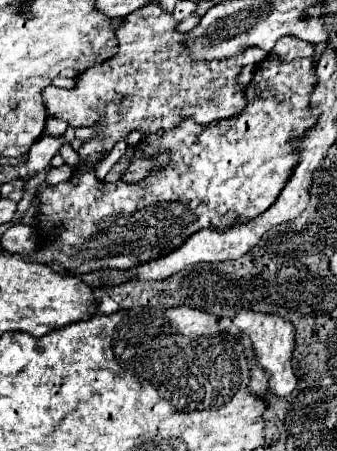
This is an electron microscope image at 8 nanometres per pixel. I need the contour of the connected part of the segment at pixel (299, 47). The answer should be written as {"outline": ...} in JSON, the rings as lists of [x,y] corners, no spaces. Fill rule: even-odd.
{"outline":[[[284,36],[276,42],[274,50],[272,50],[274,56],[278,56],[278,60],[294,60],[294,58],[306,58],[306,56],[312,56],[314,54],[314,48],[310,42],[302,42],[300,38],[294,38],[294,36]]]}

